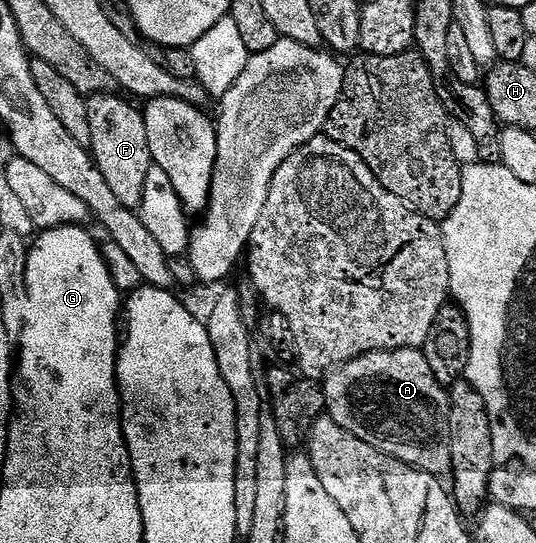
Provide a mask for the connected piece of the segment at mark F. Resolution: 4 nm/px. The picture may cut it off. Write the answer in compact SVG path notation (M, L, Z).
M109 92L87 97L91 136L89 149L94 163L110 187L110 192L121 201L123 207L136 210L145 195L147 173L154 163L141 109L134 108L131 101L115 94L117 93Z

